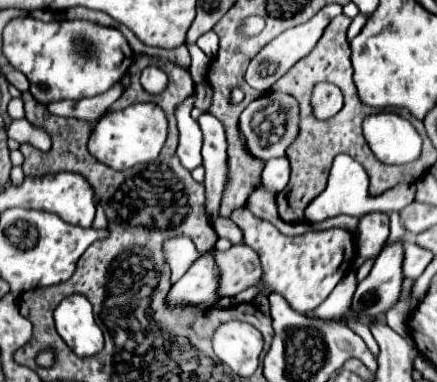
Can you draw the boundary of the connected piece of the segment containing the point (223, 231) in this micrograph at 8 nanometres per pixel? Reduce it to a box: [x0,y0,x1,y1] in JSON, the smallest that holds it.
[215,217,243,245]

